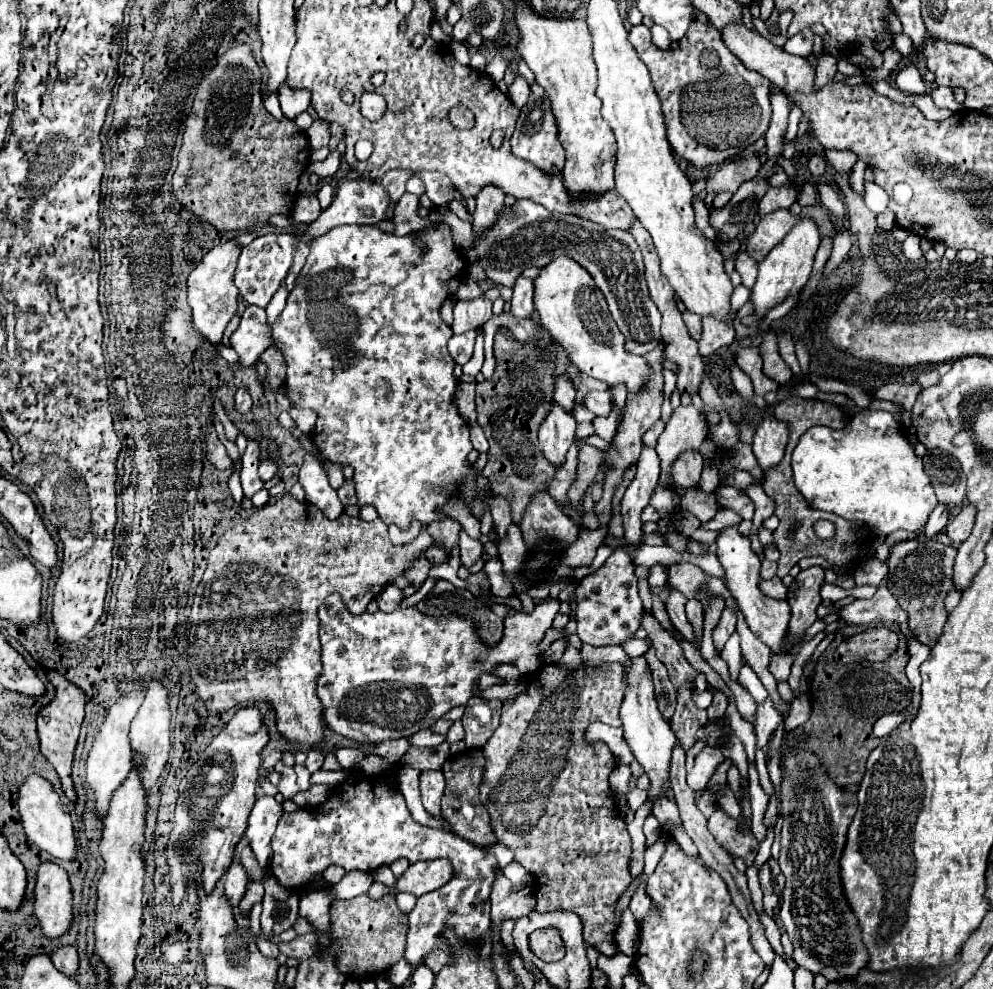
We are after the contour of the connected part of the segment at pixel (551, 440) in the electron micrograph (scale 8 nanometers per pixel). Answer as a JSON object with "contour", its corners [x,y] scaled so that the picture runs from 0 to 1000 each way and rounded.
{"contour":[[[557,408],[543,435],[543,453],[557,471],[567,471],[573,451],[579,447],[579,423],[563,408]]]}

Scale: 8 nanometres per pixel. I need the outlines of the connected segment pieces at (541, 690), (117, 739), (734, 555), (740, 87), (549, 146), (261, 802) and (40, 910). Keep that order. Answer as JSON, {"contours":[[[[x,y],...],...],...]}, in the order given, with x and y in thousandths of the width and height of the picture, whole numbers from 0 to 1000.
{"contours":[[[[609,671],[605,675],[585,673],[583,677],[577,677],[577,679],[567,679],[567,677],[545,679],[541,686],[537,686],[531,692],[531,698],[523,706],[511,708],[507,712],[505,732],[498,738],[498,742],[494,744],[494,748],[488,752],[488,756],[486,756],[490,772],[488,772],[488,781],[486,781],[486,791],[482,795],[482,799],[484,799],[484,813],[492,819],[494,833],[496,833],[501,849],[505,853],[509,853],[511,857],[515,857],[521,863],[521,870],[529,876],[529,880],[533,884],[537,884],[537,888],[543,892],[543,898],[541,898],[541,922],[557,922],[557,920],[575,920],[575,922],[579,922],[587,930],[587,948],[589,948],[589,952],[599,957],[609,967],[621,965],[621,954],[617,950],[617,944],[619,944],[619,940],[623,936],[623,928],[619,928],[619,916],[617,914],[621,914],[621,910],[625,908],[625,904],[631,900],[631,896],[637,890],[633,882],[635,847],[631,840],[629,829],[621,821],[621,809],[617,811],[619,803],[615,803],[613,789],[611,789],[615,779],[621,775],[621,770],[619,770],[615,758],[609,756],[607,750],[593,750],[589,746],[589,738],[591,738],[591,734],[595,730],[607,730],[607,732],[613,732],[613,734],[625,734],[623,714],[627,710],[627,702],[629,702],[627,671]]],[[[138,696],[136,700],[132,700],[130,704],[122,704],[112,716],[108,716],[108,726],[94,750],[94,756],[90,760],[88,766],[88,793],[96,803],[96,811],[98,811],[98,825],[104,827],[110,819],[110,807],[112,803],[122,795],[122,791],[128,787],[130,779],[132,779],[132,758],[130,758],[130,734],[132,728],[136,726],[142,710],[144,710],[146,700],[142,696]]],[[[736,532],[736,534],[730,534],[726,538],[726,542],[722,544],[722,562],[724,562],[724,568],[726,572],[730,574],[730,580],[732,580],[732,593],[734,593],[734,599],[742,605],[744,609],[744,617],[748,619],[750,627],[752,627],[752,633],[754,637],[764,645],[768,647],[778,661],[787,661],[787,659],[795,659],[803,649],[809,649],[811,643],[803,645],[803,647],[795,647],[793,645],[793,639],[795,639],[795,625],[797,625],[797,615],[793,611],[793,607],[780,607],[780,605],[774,605],[770,603],[762,588],[766,584],[764,576],[766,576],[766,566],[764,562],[756,556],[756,548],[752,544],[748,544],[744,538],[742,538],[742,532]]],[[[700,20],[682,49],[668,53],[656,42],[652,26],[633,30],[633,42],[654,69],[658,89],[670,115],[672,140],[682,158],[702,170],[736,162],[770,138],[776,121],[776,83],[752,71],[748,63],[726,42],[726,32],[718,24]]],[[[541,85],[535,87],[535,97],[533,97],[531,105],[525,109],[525,117],[521,121],[519,135],[515,138],[515,150],[517,150],[519,158],[529,160],[531,164],[537,164],[545,172],[551,172],[557,176],[567,172],[569,152],[561,140],[561,125],[559,125],[555,107],[553,107],[553,99],[549,99],[547,91]]],[[[263,805],[259,807],[253,825],[251,825],[251,835],[249,835],[249,845],[251,853],[259,866],[259,872],[267,878],[269,872],[273,872],[275,859],[273,859],[273,845],[277,843],[279,831],[285,825],[285,813],[281,813],[273,805]]],[[[43,872],[39,876],[35,924],[41,932],[45,948],[49,950],[57,950],[67,944],[74,934],[74,906],[69,888],[67,882],[53,872]]]]}

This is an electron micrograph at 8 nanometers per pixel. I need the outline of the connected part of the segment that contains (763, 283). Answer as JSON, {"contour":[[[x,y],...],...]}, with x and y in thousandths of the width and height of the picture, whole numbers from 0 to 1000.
{"contour":[[[811,218],[811,220],[803,222],[803,226],[789,241],[789,245],[784,245],[770,259],[768,265],[764,265],[764,279],[762,279],[760,291],[756,295],[756,305],[760,307],[760,317],[770,320],[778,309],[787,307],[793,299],[805,295],[811,289],[811,285],[817,279],[817,271],[819,271],[819,263],[821,263],[821,255],[823,255],[825,247],[827,247],[827,237],[825,237],[825,231],[819,224],[819,220]]]}

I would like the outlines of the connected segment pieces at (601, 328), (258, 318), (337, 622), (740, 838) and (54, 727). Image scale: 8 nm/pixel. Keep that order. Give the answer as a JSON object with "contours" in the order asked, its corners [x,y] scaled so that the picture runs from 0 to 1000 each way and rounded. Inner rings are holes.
{"contours":[[[[565,259],[557,261],[557,265],[545,273],[539,281],[539,313],[545,320],[545,328],[571,354],[575,366],[585,376],[611,386],[615,392],[623,386],[627,386],[633,396],[648,392],[656,378],[650,362],[629,356],[629,340],[613,317],[605,293],[601,293],[593,275],[585,273],[581,265]]],[[[249,309],[239,334],[233,340],[233,352],[241,358],[243,368],[247,372],[255,370],[259,362],[275,348],[277,346],[273,342],[273,330],[269,328],[267,313]]],[[[331,601],[321,615],[321,645],[323,645],[323,669],[325,677],[319,686],[319,706],[325,712],[327,732],[339,742],[358,750],[384,750],[410,746],[422,738],[432,736],[440,726],[450,722],[462,712],[470,712],[478,704],[478,692],[484,681],[496,681],[498,673],[521,669],[527,684],[537,681],[545,665],[541,663],[541,653],[551,635],[555,635],[557,625],[563,619],[561,605],[549,605],[539,613],[535,621],[519,621],[519,625],[509,625],[509,643],[503,653],[492,655],[484,645],[480,645],[480,631],[468,623],[430,623],[420,615],[398,615],[396,619],[366,619],[353,621],[343,609],[341,601]],[[486,663],[501,663],[501,669],[486,669]]],[[[724,815],[720,817],[720,823],[714,827],[714,841],[720,845],[722,853],[734,861],[736,868],[748,868],[752,878],[758,874],[764,859],[764,851],[758,843],[744,843],[742,829],[732,825]]],[[[59,684],[55,688],[51,688],[55,698],[57,698],[55,708],[49,714],[41,716],[41,720],[37,722],[37,740],[39,740],[43,764],[49,768],[49,772],[57,779],[57,783],[61,787],[61,799],[65,801],[65,805],[72,811],[78,811],[78,803],[76,803],[74,789],[72,789],[72,775],[74,775],[74,760],[76,760],[78,746],[80,746],[80,736],[82,736],[82,730],[84,730],[86,702],[84,702],[82,696],[78,696],[76,692],[72,692],[63,684]]]]}

